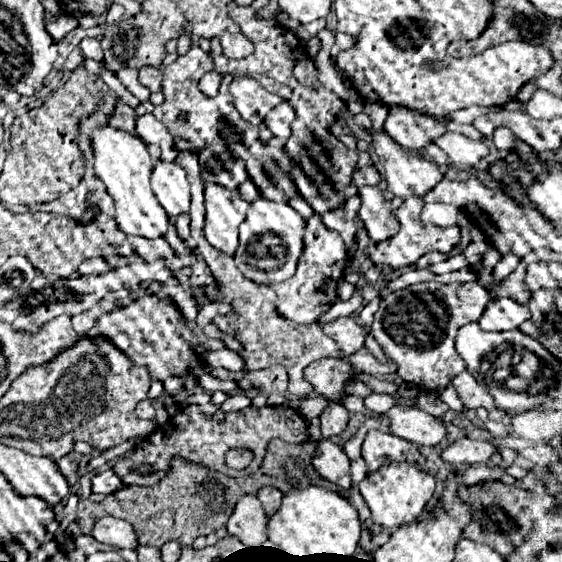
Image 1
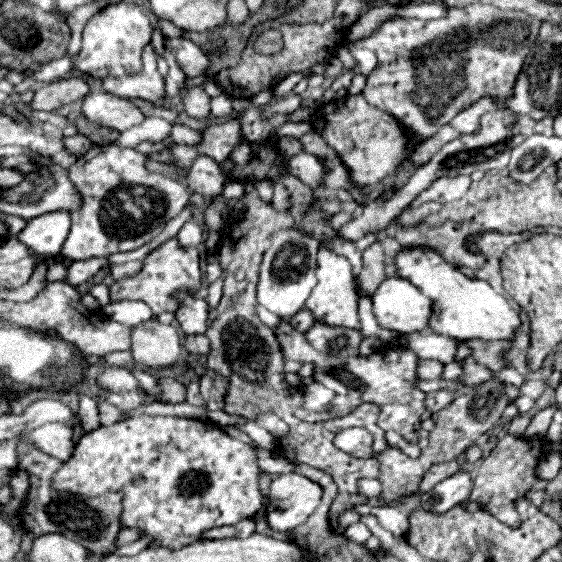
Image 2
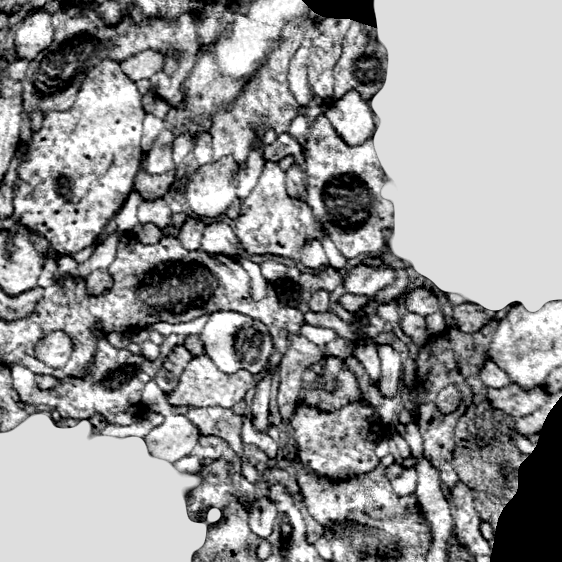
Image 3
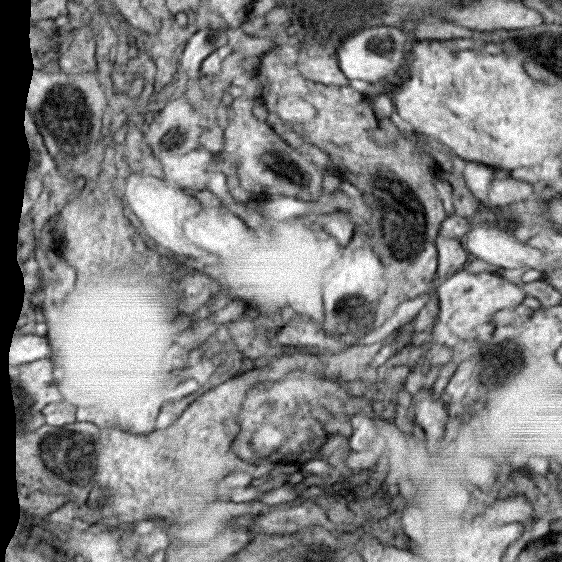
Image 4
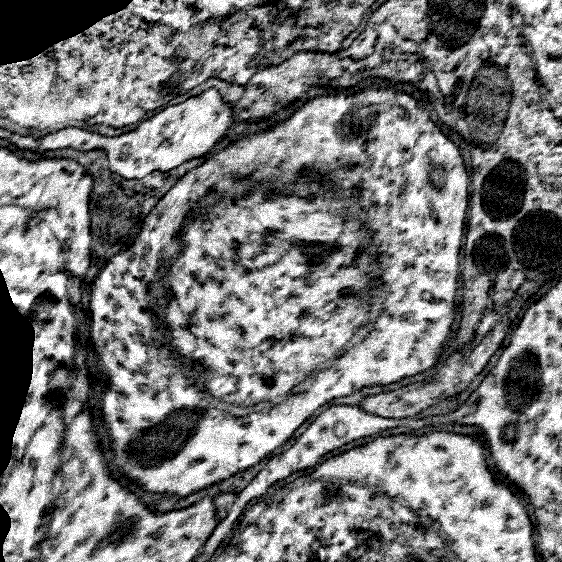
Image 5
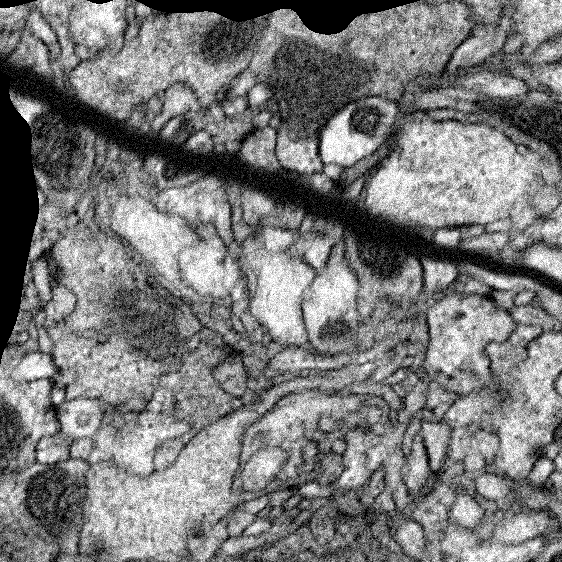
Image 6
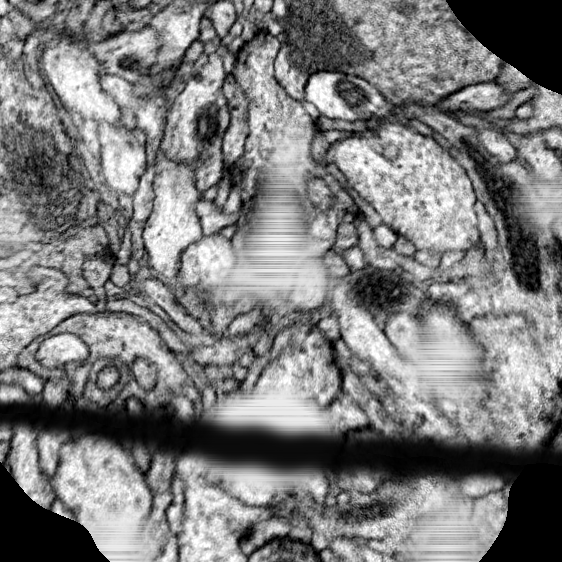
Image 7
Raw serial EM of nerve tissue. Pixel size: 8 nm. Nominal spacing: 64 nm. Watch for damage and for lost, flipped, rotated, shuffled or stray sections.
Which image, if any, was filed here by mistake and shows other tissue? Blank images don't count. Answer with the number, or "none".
5

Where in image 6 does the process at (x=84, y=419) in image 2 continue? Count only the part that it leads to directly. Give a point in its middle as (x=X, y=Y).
(x=524, y=216)

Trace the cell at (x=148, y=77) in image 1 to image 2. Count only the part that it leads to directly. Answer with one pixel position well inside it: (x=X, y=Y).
(x=436, y=384)

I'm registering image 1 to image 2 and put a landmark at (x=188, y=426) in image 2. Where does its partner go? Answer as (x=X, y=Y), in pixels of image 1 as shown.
(x=393, y=92)

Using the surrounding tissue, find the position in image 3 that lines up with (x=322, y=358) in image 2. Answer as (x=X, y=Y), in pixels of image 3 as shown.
(x=157, y=359)

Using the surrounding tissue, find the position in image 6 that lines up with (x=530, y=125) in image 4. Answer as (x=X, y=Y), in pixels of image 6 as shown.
(x=510, y=183)

